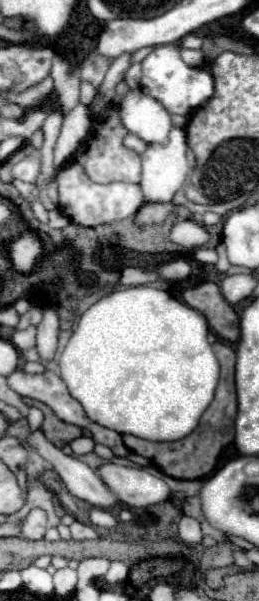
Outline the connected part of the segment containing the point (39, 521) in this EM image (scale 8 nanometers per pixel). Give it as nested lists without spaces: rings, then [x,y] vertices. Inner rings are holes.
[[[41,509],[31,511],[27,515],[27,521],[23,523],[25,537],[27,539],[43,539],[43,535],[45,535],[45,521],[47,521],[45,511],[41,511]]]

